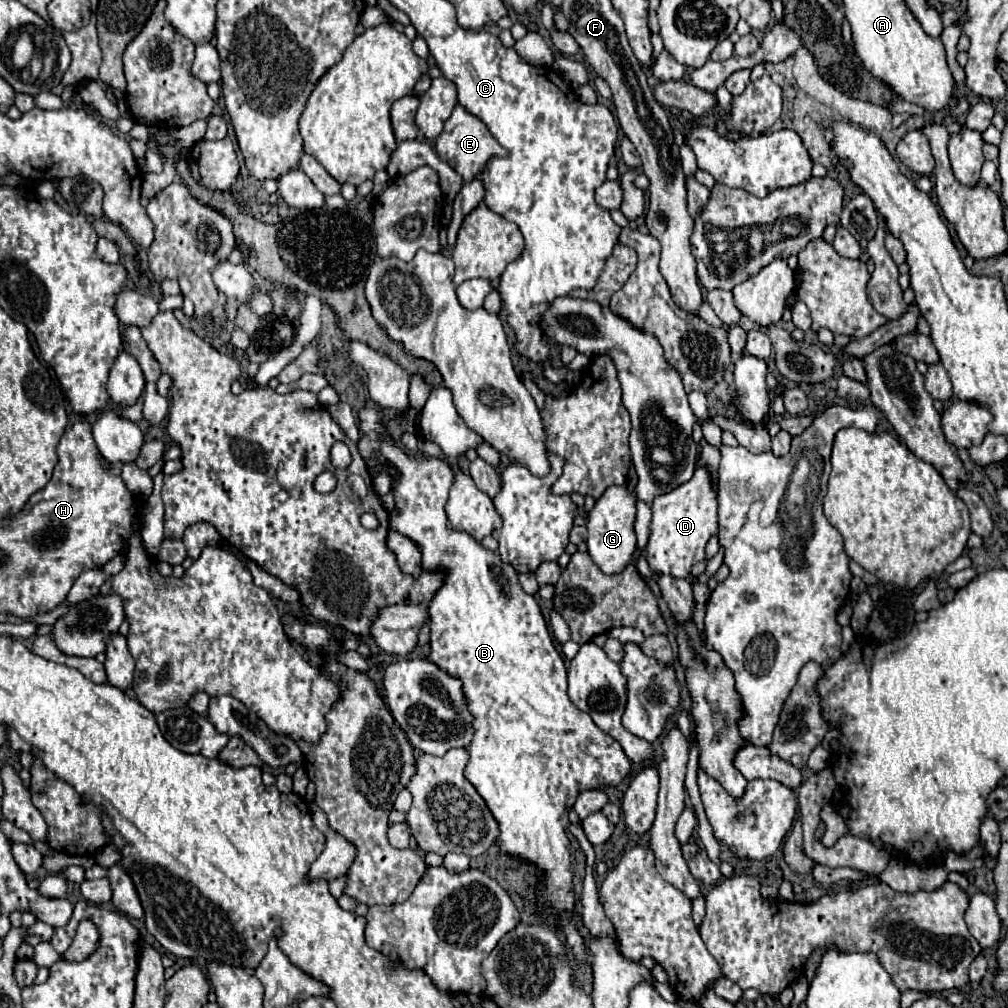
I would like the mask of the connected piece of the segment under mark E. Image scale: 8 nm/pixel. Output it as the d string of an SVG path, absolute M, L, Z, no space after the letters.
M459 104L455 106L453 114L445 122L443 132L435 138L435 150L443 162L447 162L451 168L455 168L463 176L465 182L473 180L493 156L507 156L505 150L499 146L499 142L491 136L487 126L477 116L471 116L471 112L467 112Z

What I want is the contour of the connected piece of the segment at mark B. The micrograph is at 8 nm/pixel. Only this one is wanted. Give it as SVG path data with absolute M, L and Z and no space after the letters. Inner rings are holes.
M363 408L361 414L359 414L359 430L361 430L361 440L359 440L359 452L363 456L363 460L367 462L367 466L371 468L371 476L377 476L379 472L387 472L393 476L395 470L401 472L401 480L395 482L395 504L397 504L397 512L391 512L391 528L409 536L413 542L419 544L421 548L421 554L423 554L423 570L439 570L439 568L445 568L447 570L447 578L445 578L445 584L443 588L433 596L433 600L429 602L429 616L431 616L431 662L435 662L439 668L443 668L445 672L449 672L451 676L457 676L463 680L463 692L467 696L467 702L469 702L469 710L471 714L475 716L475 722L473 722L473 728L475 728L475 736L469 744L469 764L465 768L465 778L477 788L477 792L483 796L483 800L487 802L489 810L493 812L495 820L499 822L499 828L501 828L501 834L499 834L499 846L503 852L507 854L513 854L513 856L521 856L523 860L529 860L529 862L535 862L541 870L543 870L543 876L545 876L545 886L543 890L539 892L543 902L539 902L541 908L547 908L547 904L551 904L553 908L557 910L563 910L563 912L575 912L575 892L573 892L573 882L571 882L571 862L569 862L569 838L567 838L567 812L569 808L575 804L577 796L585 790L591 790L591 788L607 788L607 786L617 786L623 782L623 778L629 774L631 770L631 760L627 758L627 754L623 752L623 748L609 736L605 734L601 728L595 726L595 722L591 720L591 716L583 710L579 710L577 706L573 706L573 702L569 700L567 696L567 670L565 670L565 664L559 656L559 652L555 650L553 646L553 640L547 632L547 624L545 624L545 618L541 614L541 608L539 604L535 602L533 596L525 594L523 588L519 586L519 580L517 580L517 572L511 564L503 564L503 560L499 558L497 552L491 552L491 550L485 550L473 536L465 534L465 532L457 532L449 526L449 520L447 520L447 514L445 514L445 504L447 504L447 498L449 498L449 488L453 484L453 472L451 468L441 462L439 458L423 458L421 454L409 458L403 450L399 450L395 446L395 442L391 440L385 440L381 436L381 426L379 426L379 412L375 408ZM375 448L379 448L385 458L395 466L395 468L389 468L389 466L383 466L379 462L379 458L373 454Z

